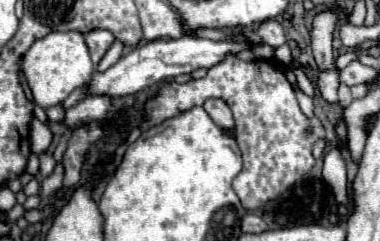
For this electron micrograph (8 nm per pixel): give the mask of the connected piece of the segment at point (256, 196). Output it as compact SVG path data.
M227 56L223 62L209 68L205 78L191 80L187 84L171 82L163 86L159 96L147 104L141 128L145 130L193 106L201 106L207 98L225 100L233 112L235 140L243 152L243 170L233 180L233 190L245 210L261 208L265 202L293 186L297 176L303 176L313 168L315 158L311 148L315 140L325 134L323 126L315 116L309 118L301 112L295 90L285 78L285 72L263 58L245 62L239 56Z

